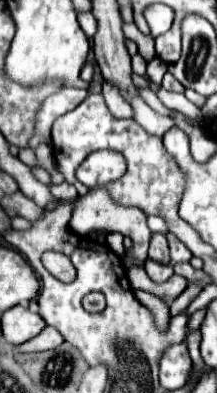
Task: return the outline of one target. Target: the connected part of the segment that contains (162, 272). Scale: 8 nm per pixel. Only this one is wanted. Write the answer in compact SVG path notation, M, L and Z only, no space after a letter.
M150 259L146 261L146 269L152 269L154 267L154 277L150 277L154 283L164 283L172 277L172 267L170 265L158 265L158 263L152 263Z

